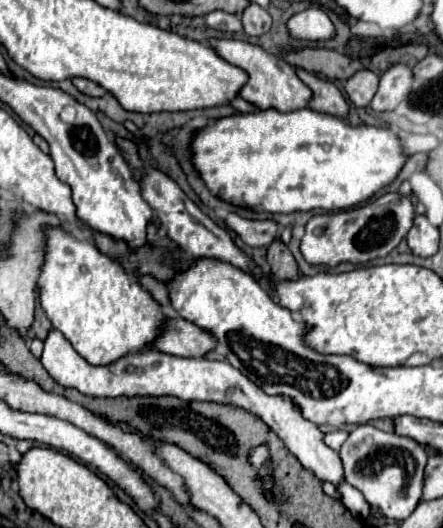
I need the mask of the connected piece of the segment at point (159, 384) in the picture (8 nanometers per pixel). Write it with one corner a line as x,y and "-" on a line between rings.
58,329
48,331
48,337
44,339
44,349
46,349
46,353
42,353
40,361
46,367
46,371
54,377
54,381
64,385
64,387
74,387
84,395
92,395
92,397
120,397
120,395
160,397
160,395
174,395
174,397
184,399
184,401
214,401
214,403
224,403
224,405
234,405
234,407
246,409
246,411
254,413
256,417
260,417
284,441
284,445
298,457
298,461
318,477
318,481
330,481
336,487
344,483
342,461
340,461
338,453
324,443
324,433
320,431
320,427
316,423
304,419
300,407
290,397
264,393
256,383
252,383
242,371
232,367
228,361
210,361
210,359
204,359
204,357
188,357
186,359
186,357
176,357
176,355
164,355
160,351
144,351
144,353
124,355
124,357
116,359
110,365
90,365
82,355
78,355
74,351
70,341

